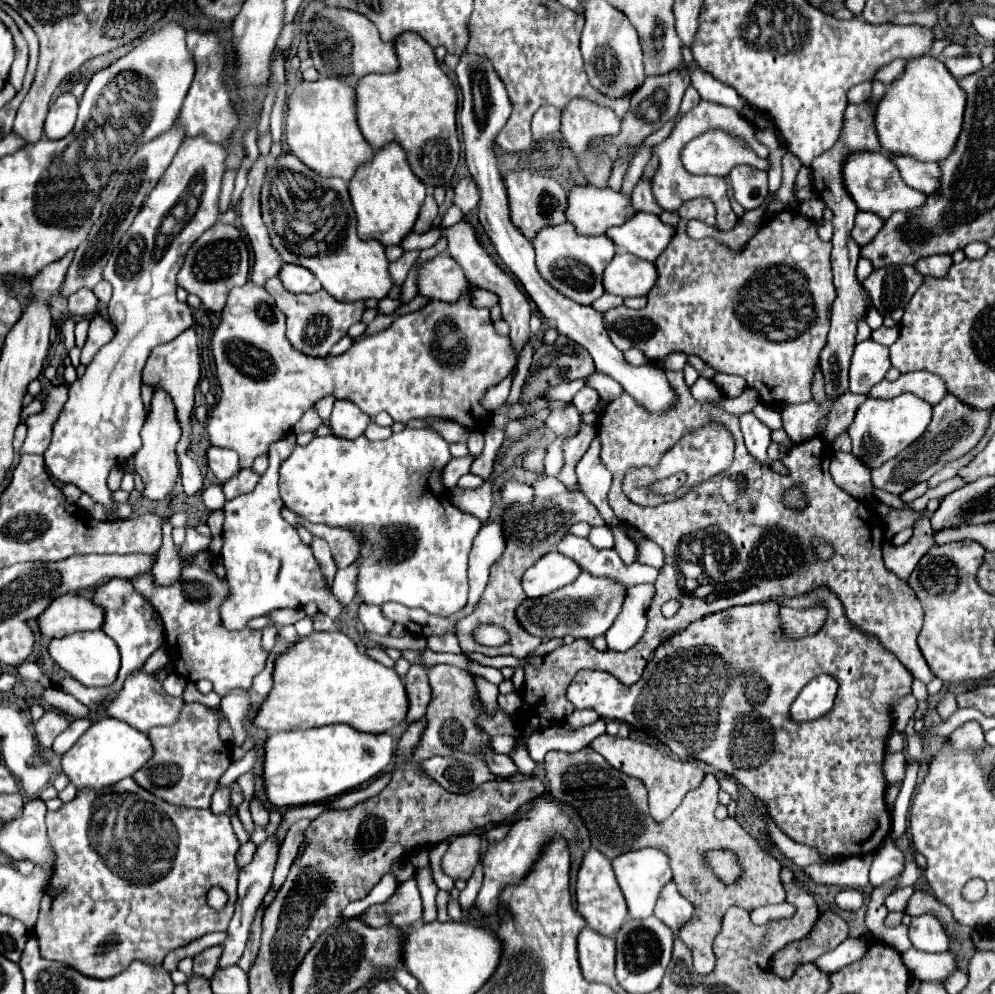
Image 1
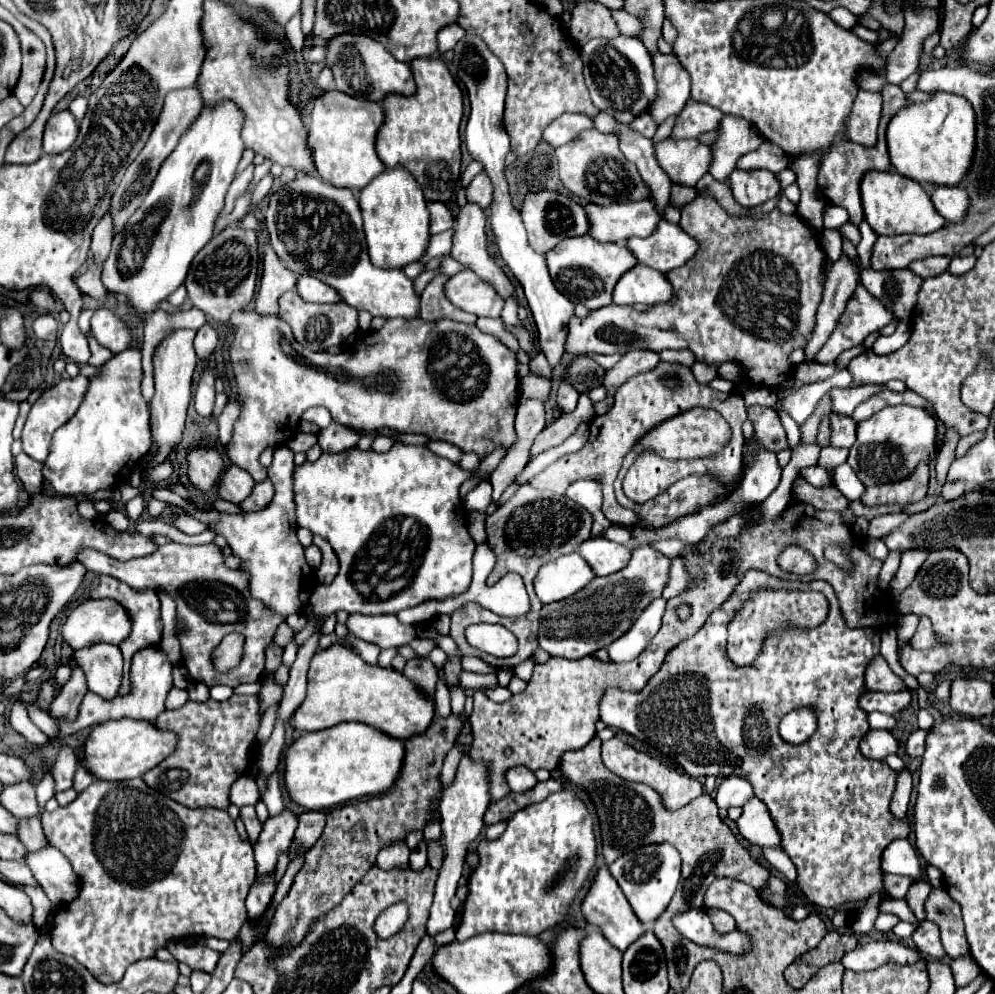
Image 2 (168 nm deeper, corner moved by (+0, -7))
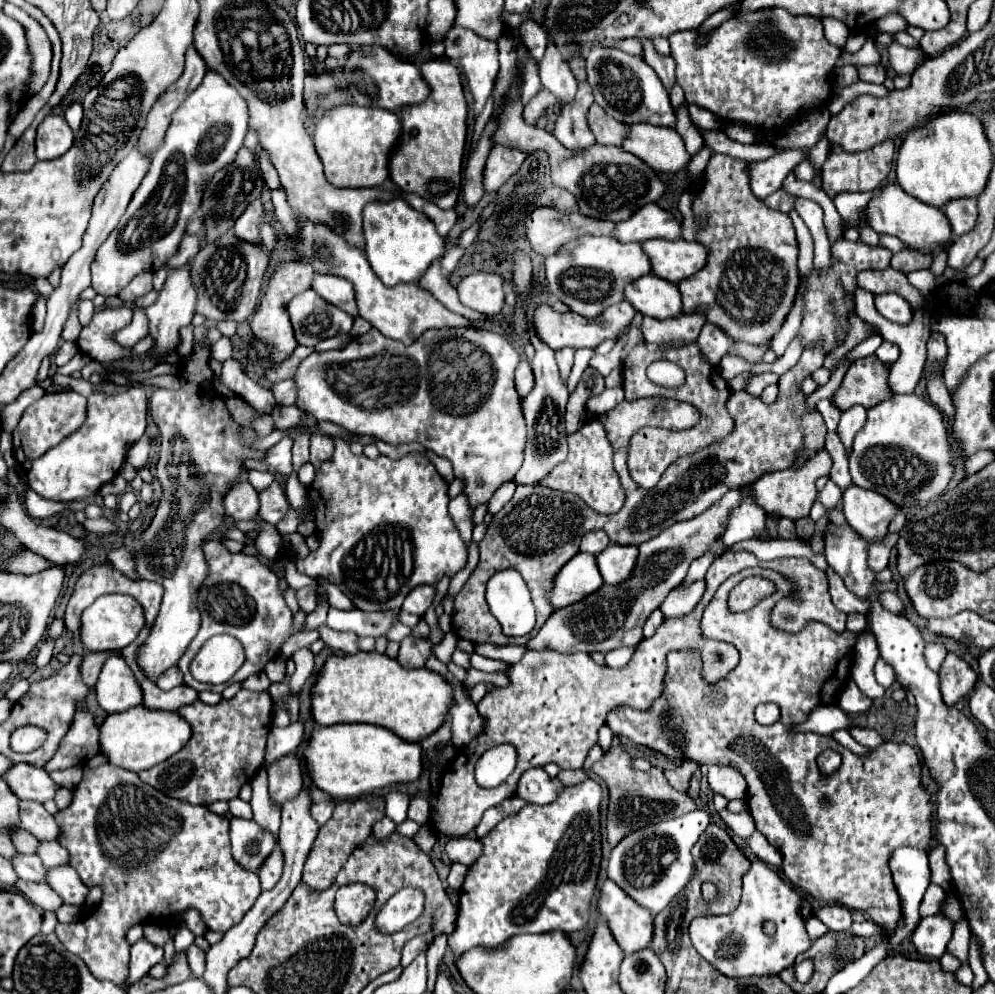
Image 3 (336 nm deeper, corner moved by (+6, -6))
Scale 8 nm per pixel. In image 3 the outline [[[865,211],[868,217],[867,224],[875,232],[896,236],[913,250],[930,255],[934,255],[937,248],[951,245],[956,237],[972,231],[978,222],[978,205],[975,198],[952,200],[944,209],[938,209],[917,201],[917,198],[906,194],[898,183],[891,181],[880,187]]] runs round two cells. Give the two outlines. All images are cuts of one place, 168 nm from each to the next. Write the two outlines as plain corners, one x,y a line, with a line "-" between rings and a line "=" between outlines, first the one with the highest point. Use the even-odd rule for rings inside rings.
888,181
882,185
865,211
867,211
868,217
867,224
875,232
880,235
896,236
901,242
923,254
934,255
937,248
945,248
951,245
955,239
944,209
931,207
917,201
917,198
906,194
896,182
=
977,199
952,200
944,206
944,213
951,223
954,237
961,237
972,231
978,222

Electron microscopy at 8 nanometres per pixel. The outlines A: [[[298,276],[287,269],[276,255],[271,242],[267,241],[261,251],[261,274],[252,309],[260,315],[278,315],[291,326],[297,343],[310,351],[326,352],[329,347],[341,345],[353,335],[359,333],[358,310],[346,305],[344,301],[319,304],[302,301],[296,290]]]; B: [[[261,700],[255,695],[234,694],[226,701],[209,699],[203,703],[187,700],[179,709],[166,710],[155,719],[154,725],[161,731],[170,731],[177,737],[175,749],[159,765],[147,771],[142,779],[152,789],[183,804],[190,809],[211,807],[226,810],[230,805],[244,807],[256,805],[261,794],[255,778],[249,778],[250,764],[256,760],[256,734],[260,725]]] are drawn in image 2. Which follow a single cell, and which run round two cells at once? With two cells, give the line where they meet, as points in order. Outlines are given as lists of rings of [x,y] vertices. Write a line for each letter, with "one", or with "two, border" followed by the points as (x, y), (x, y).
A: two, border (295, 290), (287, 290), (277, 300), (278, 314)
B: two, border (247, 776), (241, 776), (230, 786), (228, 792), (228, 802), (230, 804)

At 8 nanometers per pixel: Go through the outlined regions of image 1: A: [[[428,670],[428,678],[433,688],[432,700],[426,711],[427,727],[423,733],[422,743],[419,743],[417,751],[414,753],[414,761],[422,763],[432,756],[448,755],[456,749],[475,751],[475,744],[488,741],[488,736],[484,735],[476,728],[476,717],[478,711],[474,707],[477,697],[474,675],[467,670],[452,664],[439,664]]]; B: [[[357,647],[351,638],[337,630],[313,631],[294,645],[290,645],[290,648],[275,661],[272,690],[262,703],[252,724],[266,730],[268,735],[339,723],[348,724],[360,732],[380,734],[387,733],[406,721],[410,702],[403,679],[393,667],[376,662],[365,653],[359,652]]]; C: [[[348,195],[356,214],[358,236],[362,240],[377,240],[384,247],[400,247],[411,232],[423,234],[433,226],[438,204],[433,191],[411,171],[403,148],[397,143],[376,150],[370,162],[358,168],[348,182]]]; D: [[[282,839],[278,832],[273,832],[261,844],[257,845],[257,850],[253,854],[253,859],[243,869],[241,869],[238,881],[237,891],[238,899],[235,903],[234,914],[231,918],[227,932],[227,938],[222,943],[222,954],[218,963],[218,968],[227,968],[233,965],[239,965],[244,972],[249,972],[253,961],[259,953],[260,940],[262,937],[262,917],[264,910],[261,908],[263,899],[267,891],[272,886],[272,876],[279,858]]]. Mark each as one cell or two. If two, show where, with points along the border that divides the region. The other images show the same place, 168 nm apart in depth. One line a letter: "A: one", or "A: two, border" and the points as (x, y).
A: one
B: one
C: two, border (427, 189), (413, 226), (414, 230)
D: two, border (260, 906), (251, 922), (247, 941), (238, 964)

